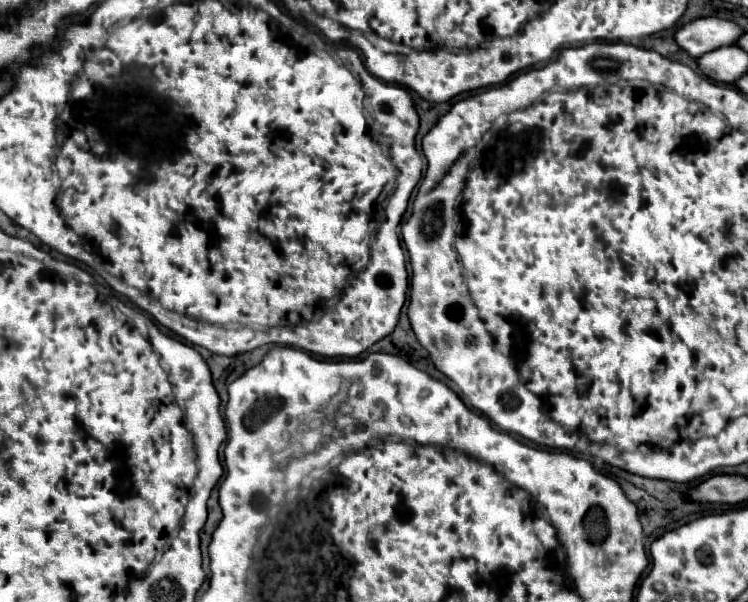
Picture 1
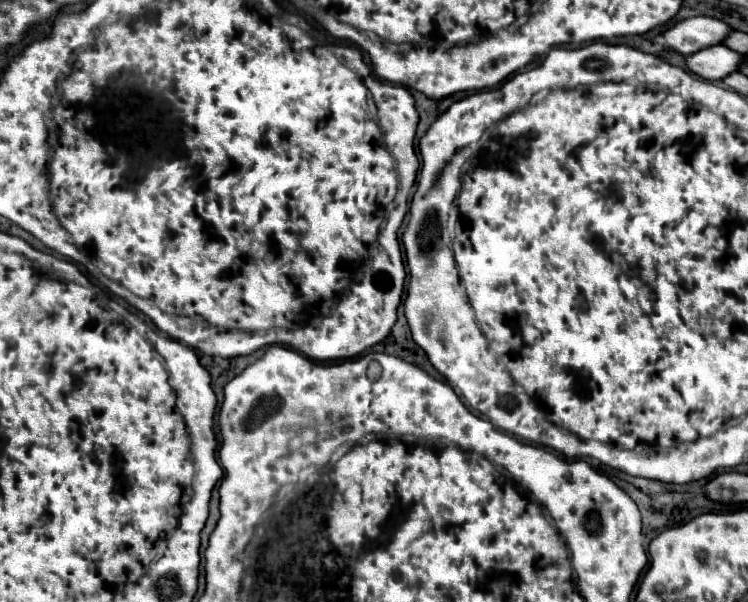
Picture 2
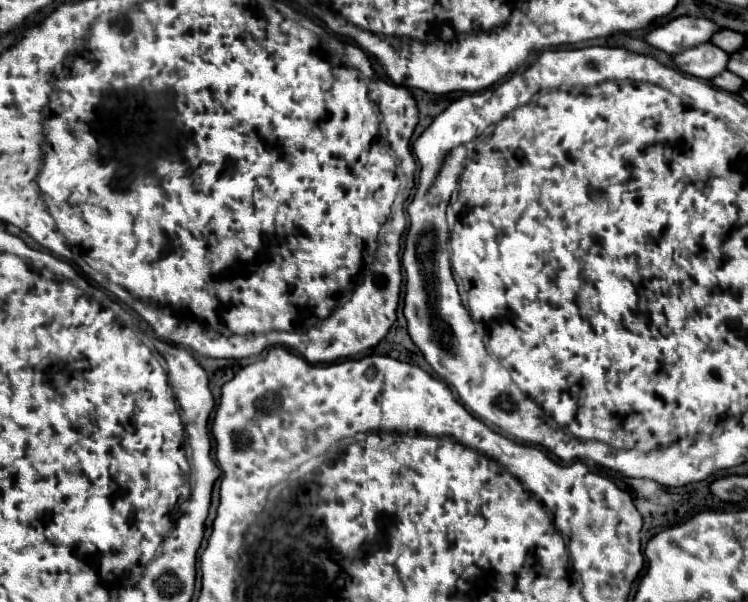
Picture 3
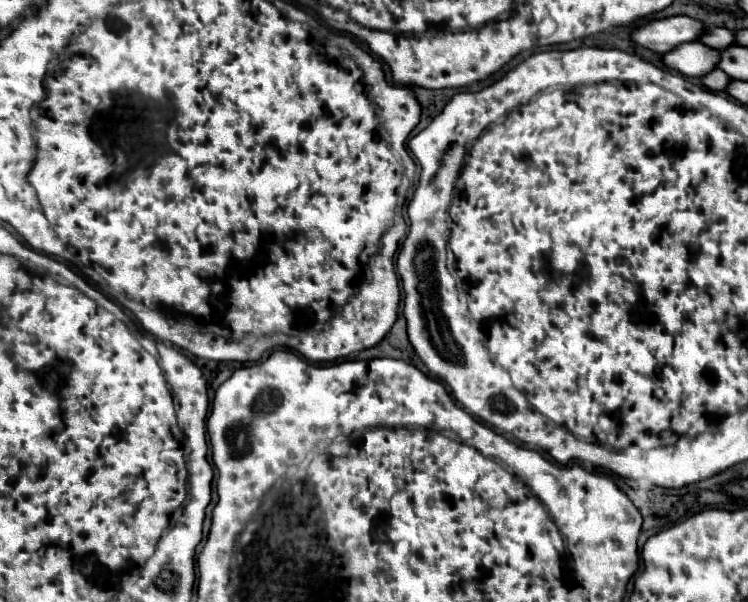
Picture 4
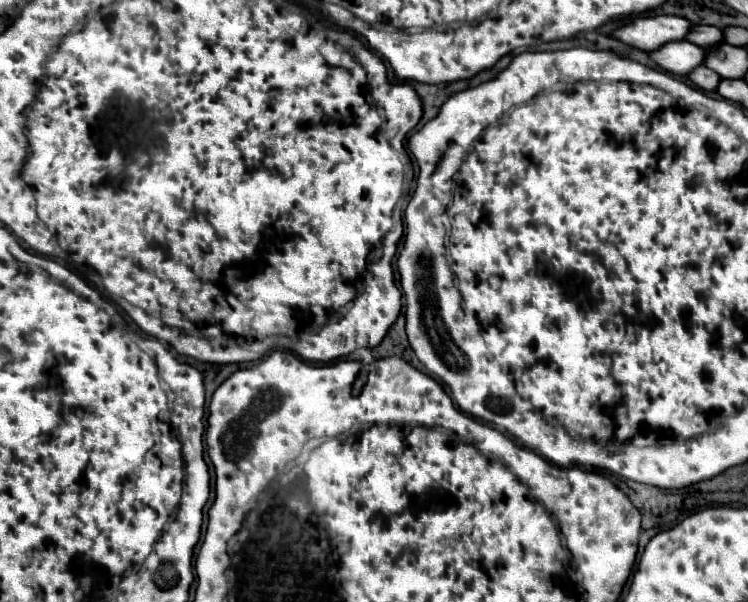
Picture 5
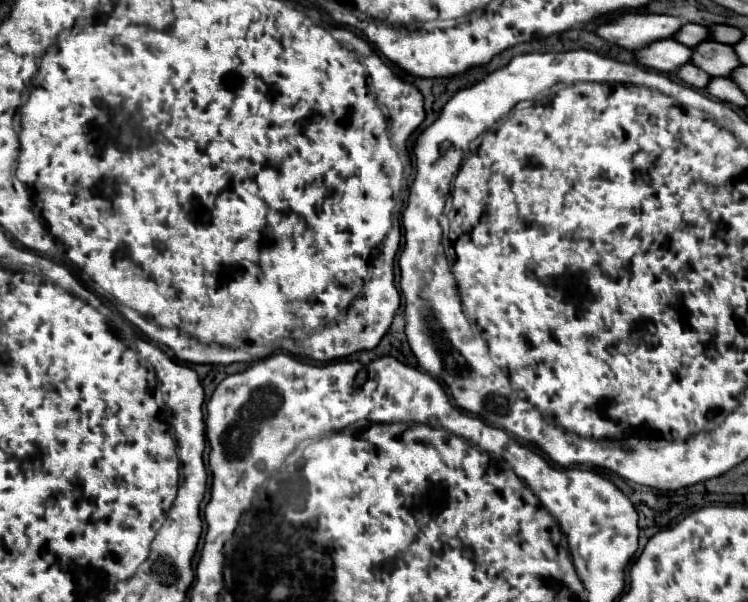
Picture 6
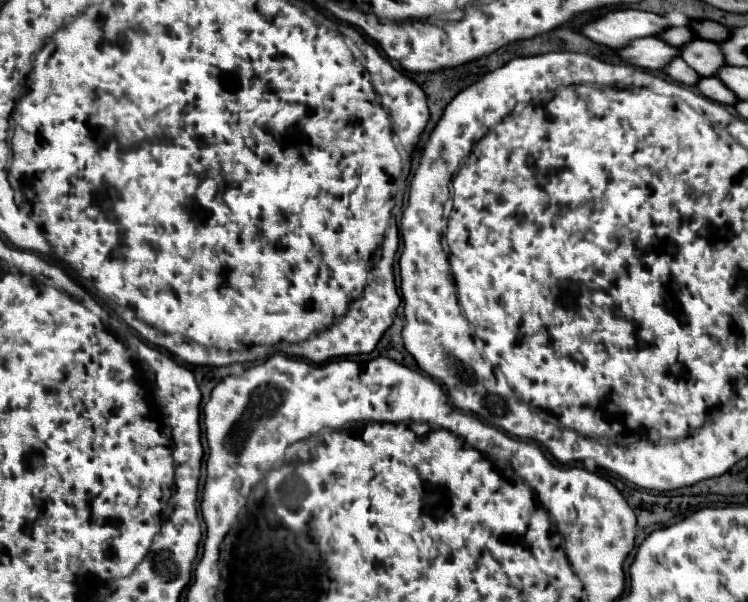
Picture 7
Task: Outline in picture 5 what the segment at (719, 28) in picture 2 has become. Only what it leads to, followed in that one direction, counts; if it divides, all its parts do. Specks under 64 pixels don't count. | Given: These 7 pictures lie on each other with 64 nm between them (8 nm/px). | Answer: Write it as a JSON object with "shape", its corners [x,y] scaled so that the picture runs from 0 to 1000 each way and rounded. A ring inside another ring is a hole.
{"shape":[[[858,27],[848,30],[842,40],[826,47],[821,63],[840,76],[874,86],[893,70],[906,70],[917,63],[928,40],[912,27]]]}

